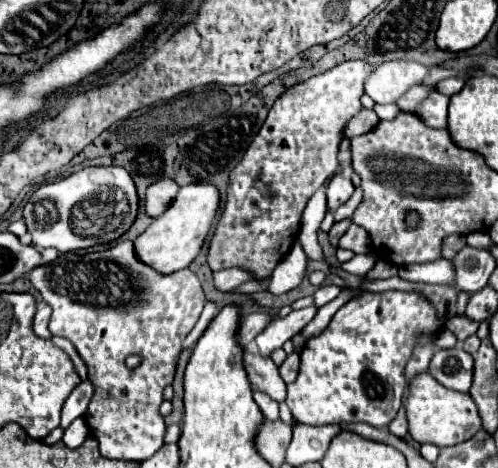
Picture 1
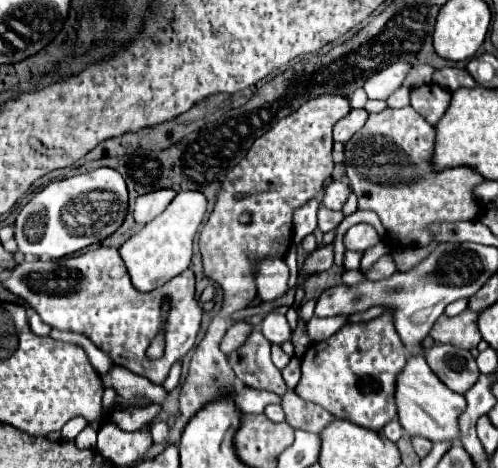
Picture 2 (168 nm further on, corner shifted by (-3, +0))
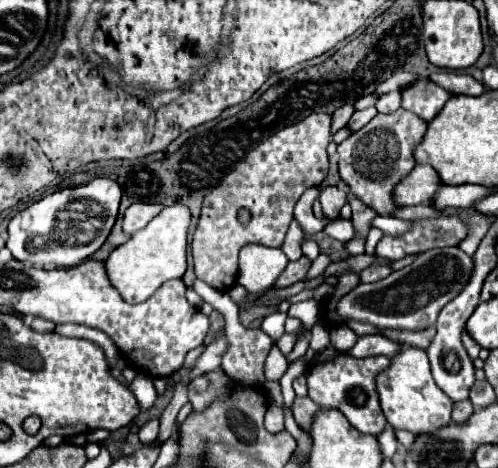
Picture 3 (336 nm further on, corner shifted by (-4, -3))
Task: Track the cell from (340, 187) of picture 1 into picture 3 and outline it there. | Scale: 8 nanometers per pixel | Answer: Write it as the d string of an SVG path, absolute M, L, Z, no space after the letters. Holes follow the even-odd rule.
M336 186L322 188L320 204L322 204L322 212L326 218L338 218L340 208L346 204L346 194L342 190L338 190Z

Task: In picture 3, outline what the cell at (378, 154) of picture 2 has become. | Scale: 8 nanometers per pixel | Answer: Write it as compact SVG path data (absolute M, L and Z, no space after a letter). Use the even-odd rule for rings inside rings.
M398 108L392 114L376 114L364 128L338 146L338 168L342 180L366 206L374 208L380 216L386 216L388 212L396 210L392 202L392 190L396 182L400 182L400 178L414 168L412 152L422 142L424 134L426 122L404 108Z

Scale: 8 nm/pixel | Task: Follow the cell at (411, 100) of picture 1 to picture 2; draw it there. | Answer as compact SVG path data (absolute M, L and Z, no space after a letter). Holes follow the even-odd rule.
M399 87L399 91L395 91L391 95L391 99L387 99L389 107L407 107L409 105L409 89L407 87Z

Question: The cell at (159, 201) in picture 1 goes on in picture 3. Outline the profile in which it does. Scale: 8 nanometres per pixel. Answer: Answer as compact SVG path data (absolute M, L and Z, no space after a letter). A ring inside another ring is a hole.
M132 204L122 218L122 230L124 234L132 236L134 232L142 230L154 216L160 214L164 206L156 206L156 204Z

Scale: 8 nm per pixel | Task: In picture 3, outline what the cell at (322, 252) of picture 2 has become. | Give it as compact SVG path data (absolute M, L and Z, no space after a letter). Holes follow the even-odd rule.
M304 256L300 260L296 260L296 262L288 262L284 272L276 280L276 288L286 288L286 286L292 286L294 282L300 282L306 276L310 264L312 262L308 258L304 258Z

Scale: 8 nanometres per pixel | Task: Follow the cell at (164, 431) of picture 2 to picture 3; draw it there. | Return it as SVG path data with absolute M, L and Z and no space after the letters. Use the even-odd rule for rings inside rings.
M152 418L152 420L148 420L148 422L140 428L138 438L140 438L140 442L142 442L144 446L148 446L148 444L154 444L156 436L158 436L158 420Z

